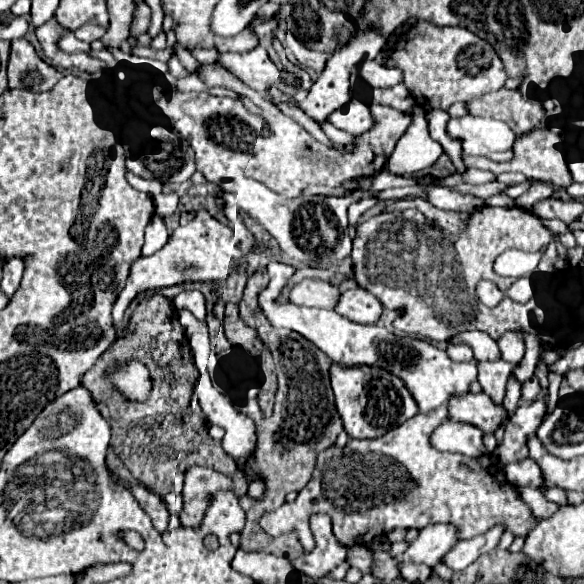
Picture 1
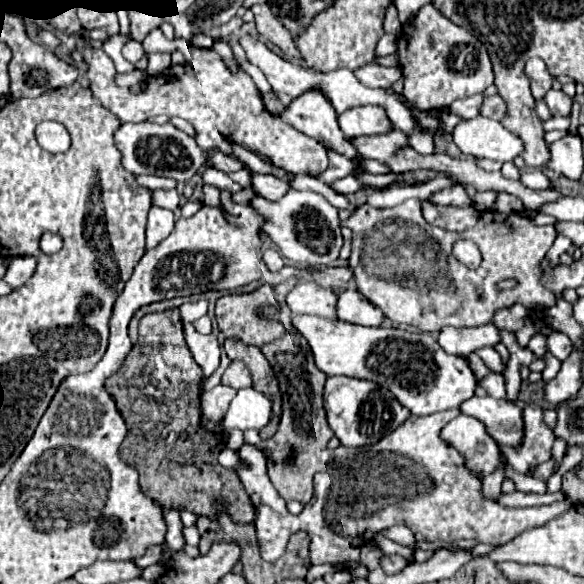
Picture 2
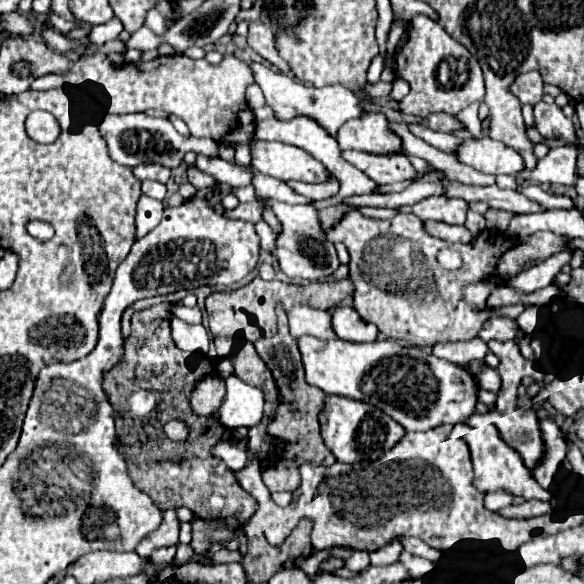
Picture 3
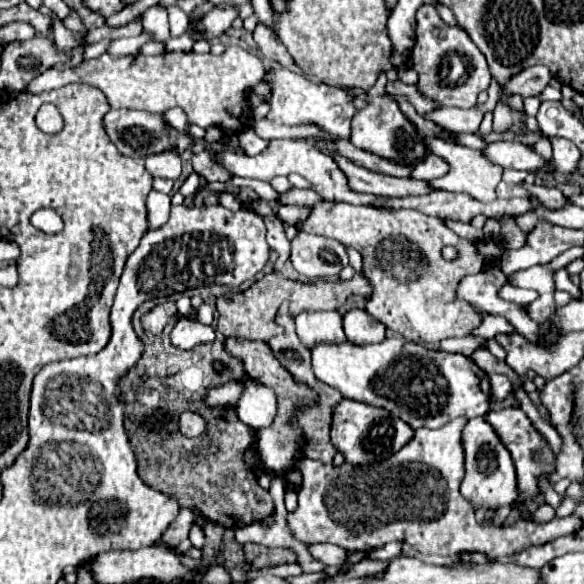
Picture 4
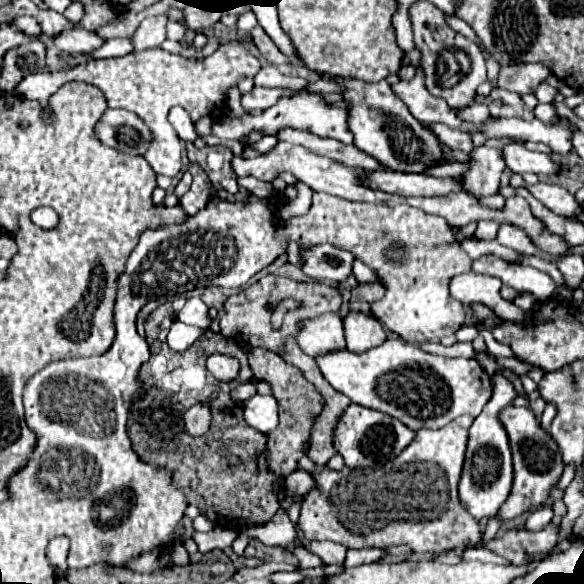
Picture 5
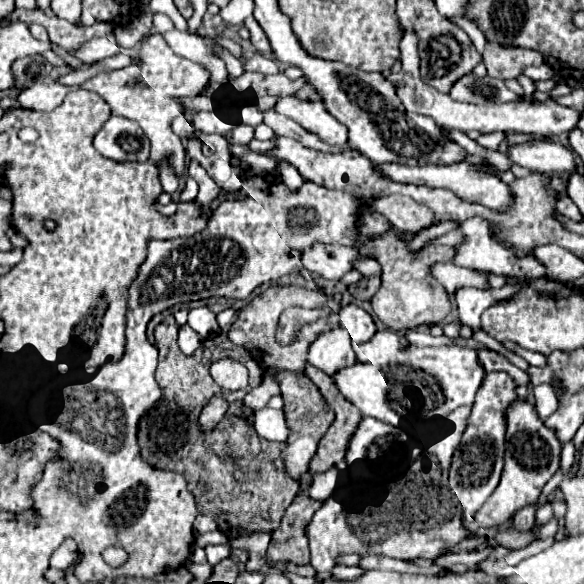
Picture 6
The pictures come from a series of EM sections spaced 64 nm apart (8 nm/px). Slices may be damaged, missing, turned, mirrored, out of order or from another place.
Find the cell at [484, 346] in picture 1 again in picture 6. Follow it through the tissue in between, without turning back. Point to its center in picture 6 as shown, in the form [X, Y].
[477, 467]

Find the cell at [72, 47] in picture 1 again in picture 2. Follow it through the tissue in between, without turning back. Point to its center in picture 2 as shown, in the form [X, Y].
[228, 101]

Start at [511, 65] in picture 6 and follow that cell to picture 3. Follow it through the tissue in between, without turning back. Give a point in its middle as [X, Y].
[530, 88]

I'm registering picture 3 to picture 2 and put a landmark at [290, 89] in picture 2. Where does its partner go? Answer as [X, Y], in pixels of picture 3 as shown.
[285, 104]

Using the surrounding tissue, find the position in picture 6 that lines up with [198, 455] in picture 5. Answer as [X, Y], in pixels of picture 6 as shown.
[205, 464]

